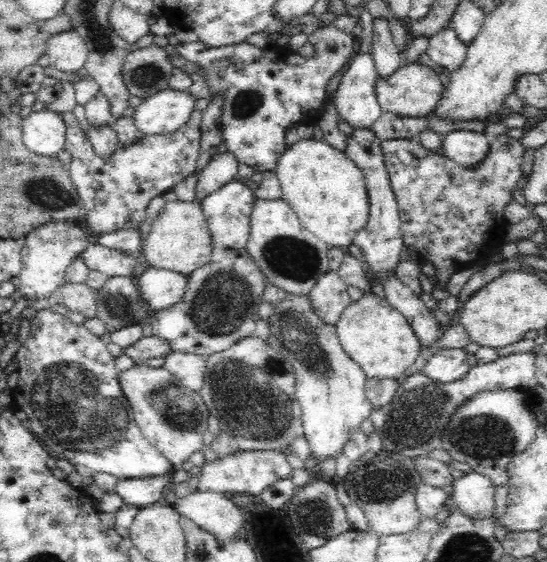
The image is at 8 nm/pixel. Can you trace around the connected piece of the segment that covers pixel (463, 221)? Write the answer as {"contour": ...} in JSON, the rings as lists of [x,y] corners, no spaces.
{"contour":[[[507,134],[491,137],[490,150],[477,167],[463,167],[447,156],[437,154],[435,150],[426,149],[421,142],[410,139],[385,140],[381,142],[381,147],[399,206],[404,244],[408,249],[416,251],[423,262],[435,266],[435,284],[443,286],[457,270],[470,263],[480,262],[501,248],[509,225],[503,209],[513,200],[513,188],[522,177],[521,159],[525,147],[521,144],[521,139],[514,139]]]}

